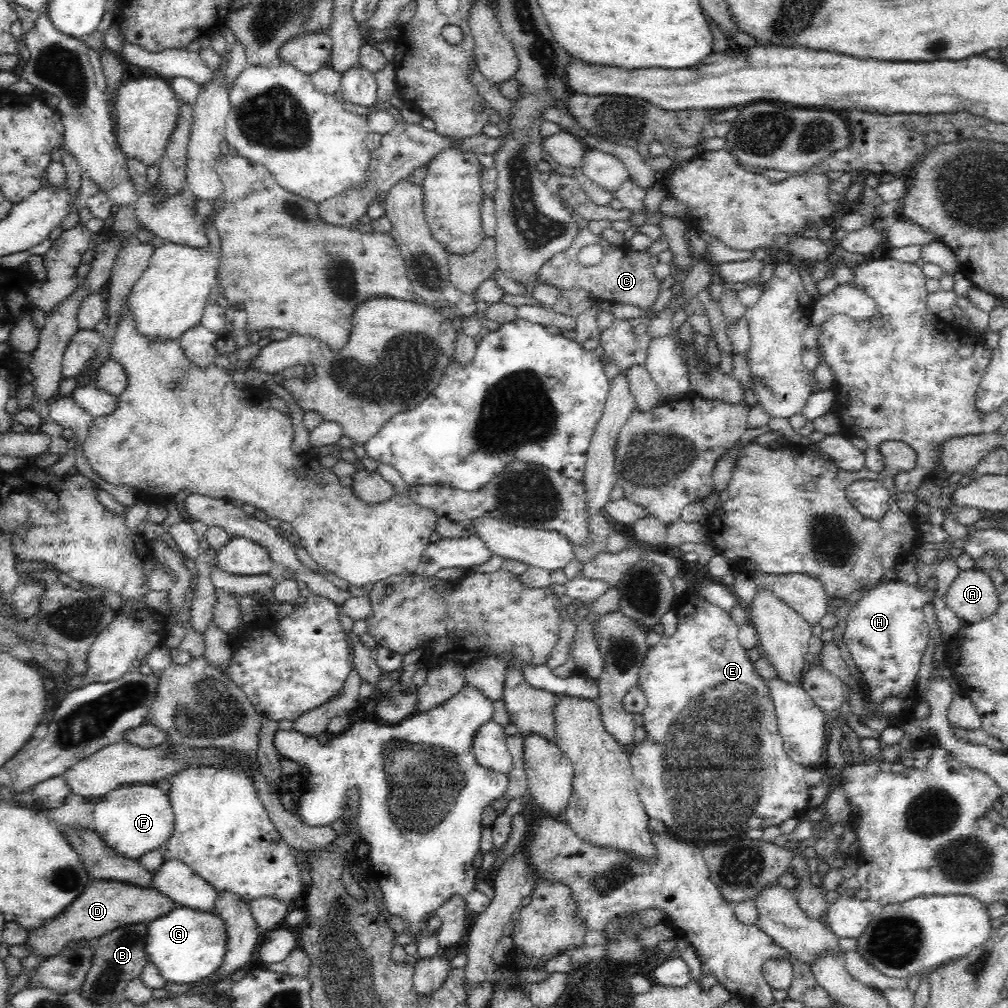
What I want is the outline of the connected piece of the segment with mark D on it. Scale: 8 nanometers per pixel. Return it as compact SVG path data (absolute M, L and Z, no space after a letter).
M92 880L56 920L28 930L23 944L31 951L30 954L47 959L60 954L74 943L86 940L90 942L94 938L100 938L122 924L152 922L168 914L172 908L174 900L160 893L157 888L146 889L116 881Z

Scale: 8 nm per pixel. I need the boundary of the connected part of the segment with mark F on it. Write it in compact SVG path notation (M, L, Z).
M129 784L94 800L95 832L104 843L123 857L139 860L147 852L159 850L172 837L175 824L167 791L155 784Z

